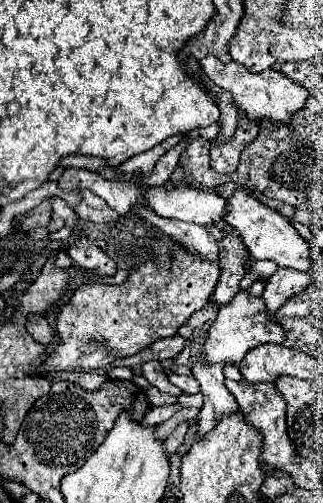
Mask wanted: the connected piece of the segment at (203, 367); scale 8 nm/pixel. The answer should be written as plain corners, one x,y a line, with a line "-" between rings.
199,357
197,363
191,367
193,377
199,381
201,393
205,397
203,409
197,415
199,437
209,433
213,429
213,425
221,419
221,415
237,411
237,401
233,401
233,395
227,391
225,383
223,383
223,379
225,379
223,367
225,367
225,363
209,365
205,361
205,357

